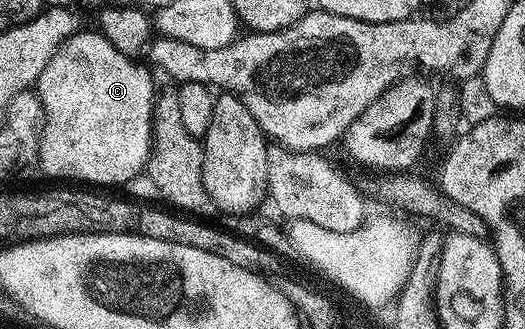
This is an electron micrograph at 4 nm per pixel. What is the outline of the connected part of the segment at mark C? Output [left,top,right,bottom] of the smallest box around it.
[35,28,155,188]

